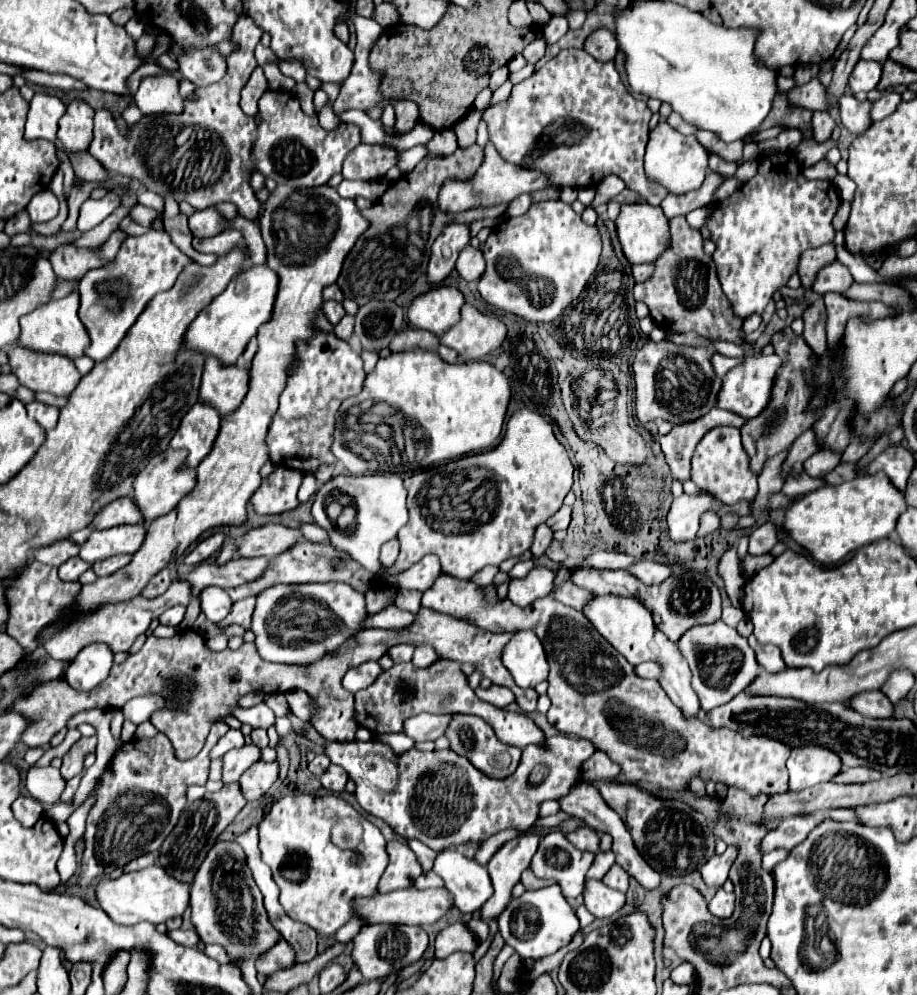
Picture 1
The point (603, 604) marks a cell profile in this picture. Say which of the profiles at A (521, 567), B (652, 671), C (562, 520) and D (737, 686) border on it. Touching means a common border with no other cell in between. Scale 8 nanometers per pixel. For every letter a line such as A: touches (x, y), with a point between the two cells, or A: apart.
A: apart
B: touches (656, 662)
C: apart
D: touches (691, 674)

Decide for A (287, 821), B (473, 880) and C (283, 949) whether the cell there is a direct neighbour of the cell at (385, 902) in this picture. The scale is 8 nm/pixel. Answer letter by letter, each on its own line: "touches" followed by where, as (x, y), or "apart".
A: touches (360, 899)
B: touches (452, 895)
C: apart

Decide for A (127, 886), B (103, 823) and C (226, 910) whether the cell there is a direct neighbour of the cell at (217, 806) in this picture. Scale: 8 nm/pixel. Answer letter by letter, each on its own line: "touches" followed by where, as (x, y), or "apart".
A: touches (174, 876)
B: touches (174, 827)
C: touches (204, 859)

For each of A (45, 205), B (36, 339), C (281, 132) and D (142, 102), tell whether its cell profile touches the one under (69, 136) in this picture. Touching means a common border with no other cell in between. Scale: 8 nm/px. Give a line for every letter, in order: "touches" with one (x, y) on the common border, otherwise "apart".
A: apart
B: apart
C: touches (92, 130)
D: apart

